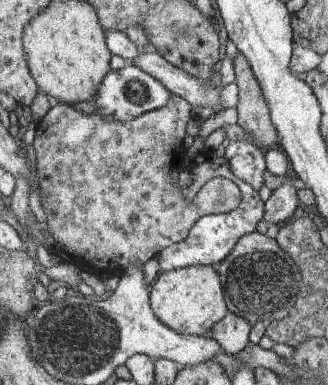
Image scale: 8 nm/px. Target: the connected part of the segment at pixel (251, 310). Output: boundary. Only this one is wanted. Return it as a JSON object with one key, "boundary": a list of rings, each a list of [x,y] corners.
{"boundary":[[[257,231],[242,236],[233,252],[216,268],[221,274],[229,313],[242,316],[251,326],[261,321],[267,328],[273,318],[281,320],[287,317],[299,304],[298,294],[305,290],[303,283],[307,275],[274,239]]]}

